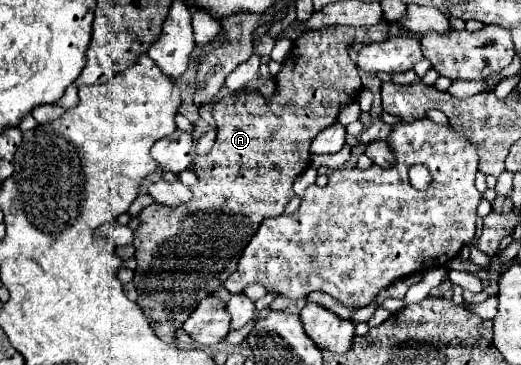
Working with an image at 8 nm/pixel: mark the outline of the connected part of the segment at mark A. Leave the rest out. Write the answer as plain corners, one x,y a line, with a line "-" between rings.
380,22
376,26
370,26
366,30
354,30
354,28
346,28
346,26
330,26
330,28
322,28
322,30
308,30
304,32
296,42
294,42
294,50
292,54
286,58
284,62
284,68
282,72
276,76
276,92
270,100
266,99
259,92
254,90
240,90
232,96
226,96
226,98
218,98
214,102
214,108
212,108
212,116
216,120
216,142
212,146
212,150
204,156
194,156
194,164
192,164
192,172
198,176
198,184
192,186
192,200
186,202
184,206
178,206
178,208
166,208
166,206
160,206
160,204
150,204
148,208
144,208
140,212
140,226
138,230
134,230
134,248
136,248
136,270
134,270
134,284
136,284
136,290
138,290
138,306
142,308
146,320
150,322
150,326
154,328
156,336
162,338
162,342
168,342
170,346
176,344
176,330
182,326
182,322
192,314
192,310
198,306
198,302
206,296
210,296
212,292
216,292
224,282
226,278
236,270
236,264
242,256
242,250
248,246
248,242
252,240
252,236
256,234
256,230
260,228
260,222
268,216
280,216
286,208
286,204
290,202
290,198
294,196
294,190
292,190
292,184
294,184
294,178
298,174
302,174
308,166
310,166
310,144
312,144
312,138
328,128
330,124
336,122
338,118
338,112
348,106
350,102
356,102
360,90
362,90
362,82
360,82
360,76
358,76
358,68
356,64
350,60
348,56
348,46
352,42
382,42
388,38
388,28
390,24
388,22

